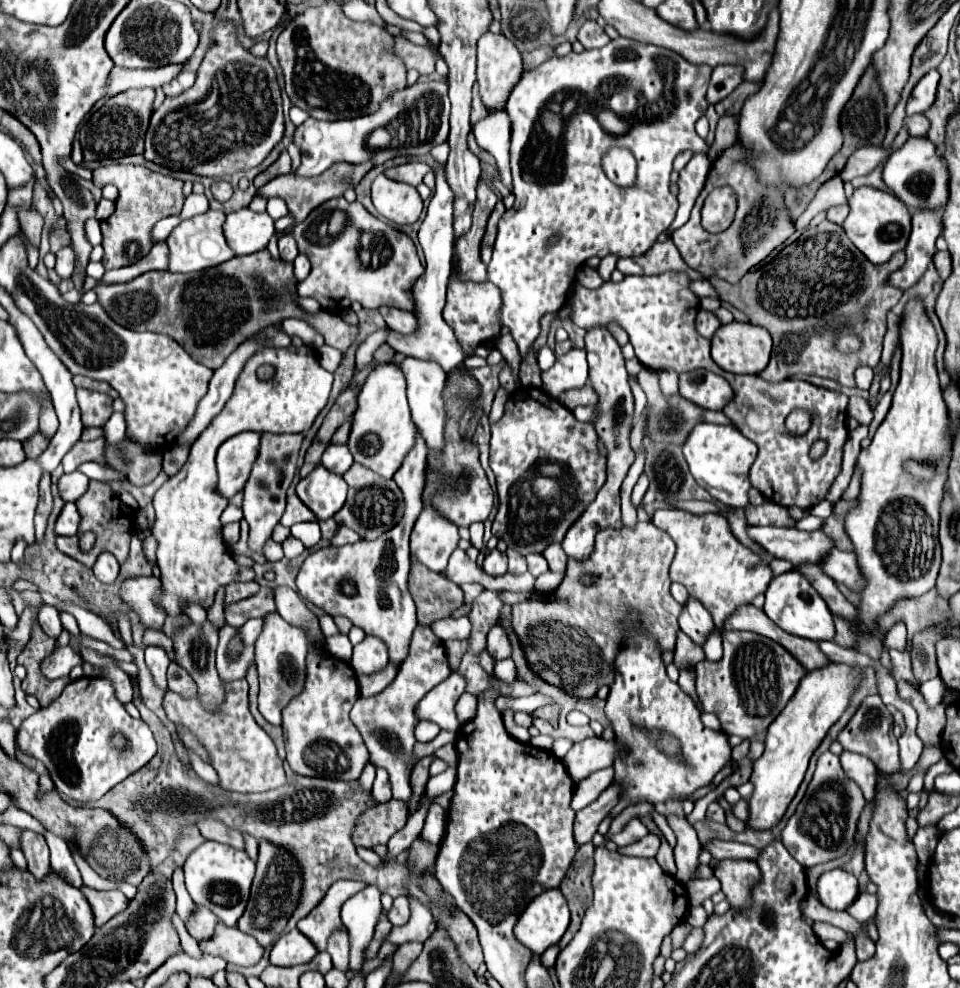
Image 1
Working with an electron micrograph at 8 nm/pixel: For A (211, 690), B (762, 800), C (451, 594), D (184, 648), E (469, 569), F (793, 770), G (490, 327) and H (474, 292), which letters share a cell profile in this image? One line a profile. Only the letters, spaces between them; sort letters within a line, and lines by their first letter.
A D
B F
C
E
G H

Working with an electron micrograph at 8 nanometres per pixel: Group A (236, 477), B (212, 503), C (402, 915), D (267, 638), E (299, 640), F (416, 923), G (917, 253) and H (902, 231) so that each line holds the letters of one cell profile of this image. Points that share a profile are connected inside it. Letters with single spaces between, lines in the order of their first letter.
A
B
C
D E
F
G
H

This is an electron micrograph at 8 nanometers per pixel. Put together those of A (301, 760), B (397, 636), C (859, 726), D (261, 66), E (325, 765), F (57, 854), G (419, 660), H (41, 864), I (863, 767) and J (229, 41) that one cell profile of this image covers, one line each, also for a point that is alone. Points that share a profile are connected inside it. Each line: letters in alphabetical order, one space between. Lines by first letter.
A E
B
C
D J
F
G
H
I

